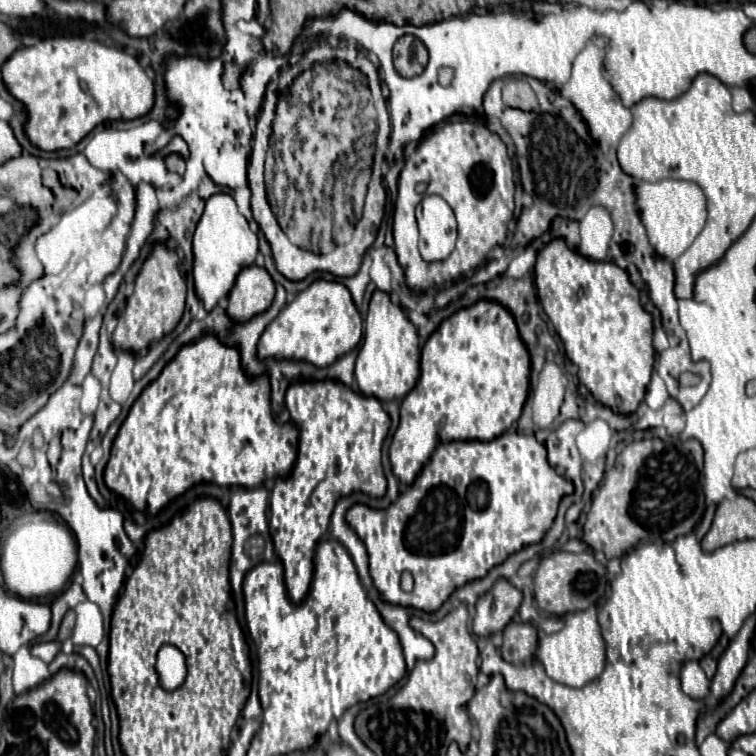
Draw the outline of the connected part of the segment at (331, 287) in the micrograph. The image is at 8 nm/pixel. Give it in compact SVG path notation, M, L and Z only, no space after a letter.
M316 280L302 290L294 302L286 304L280 314L266 326L260 344L260 358L306 360L314 366L330 366L336 358L358 346L362 338L362 316L350 298L350 290L340 282Z

